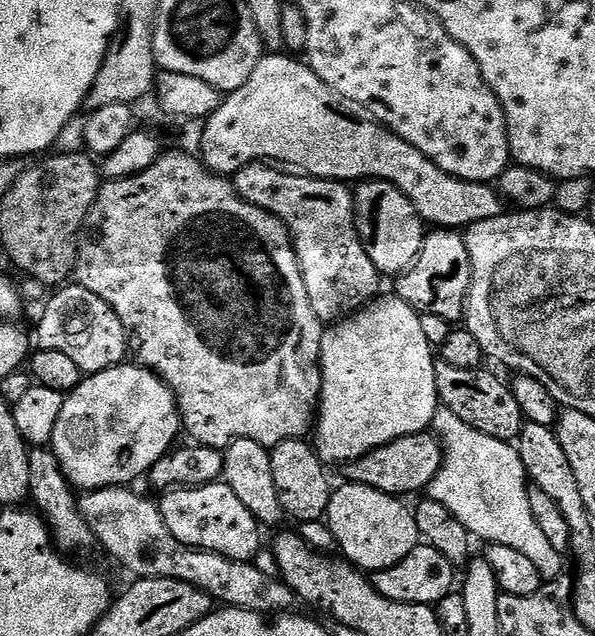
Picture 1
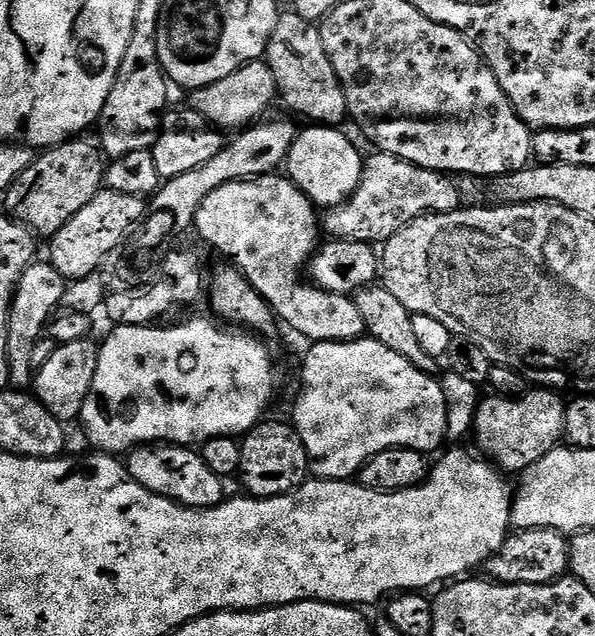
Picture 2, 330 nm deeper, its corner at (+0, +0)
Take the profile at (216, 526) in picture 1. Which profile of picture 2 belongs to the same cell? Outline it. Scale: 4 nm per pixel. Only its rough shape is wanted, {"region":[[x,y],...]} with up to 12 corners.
{"region":[[141,446],[126,467],[146,490],[214,508],[225,481],[188,446]]}

